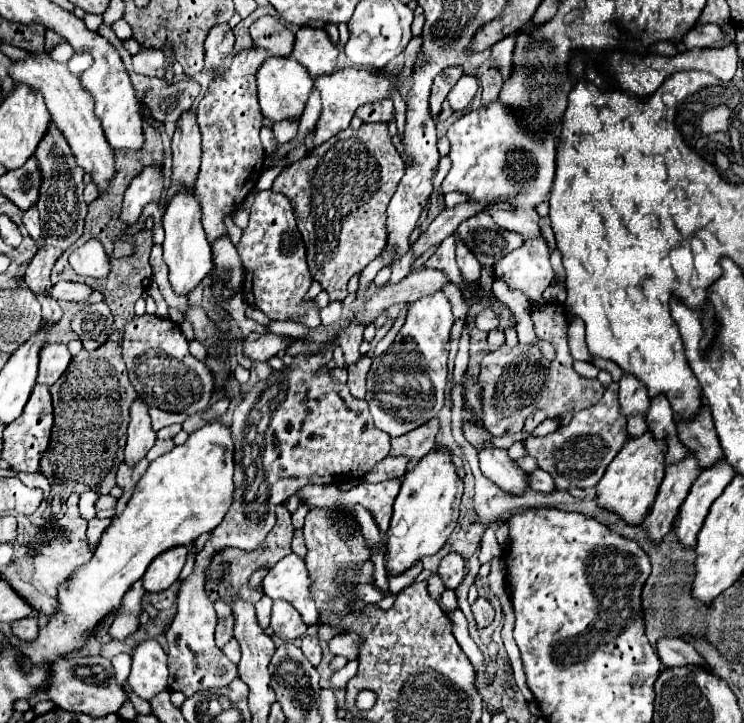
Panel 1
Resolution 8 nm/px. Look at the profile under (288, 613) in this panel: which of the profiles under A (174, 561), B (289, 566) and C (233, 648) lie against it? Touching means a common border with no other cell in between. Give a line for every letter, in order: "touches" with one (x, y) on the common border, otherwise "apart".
A: apart
B: touches (295, 608)
C: apart

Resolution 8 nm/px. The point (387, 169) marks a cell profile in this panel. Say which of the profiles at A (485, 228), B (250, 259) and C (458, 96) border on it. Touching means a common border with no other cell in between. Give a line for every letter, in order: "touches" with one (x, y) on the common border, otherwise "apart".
A: apart
B: touches (297, 228)
C: apart

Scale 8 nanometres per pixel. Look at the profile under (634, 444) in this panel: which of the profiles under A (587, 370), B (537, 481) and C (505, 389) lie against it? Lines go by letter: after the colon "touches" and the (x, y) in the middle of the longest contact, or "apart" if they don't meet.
A: apart
B: apart
C: apart

